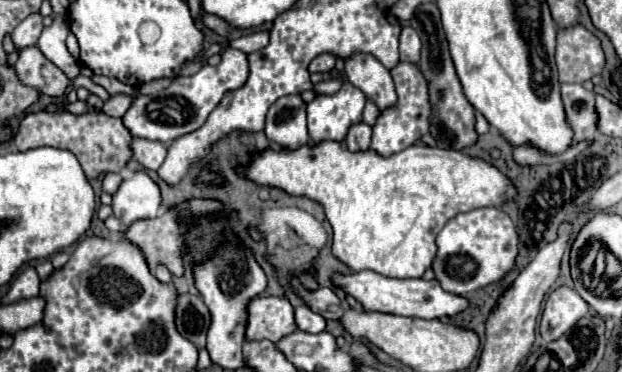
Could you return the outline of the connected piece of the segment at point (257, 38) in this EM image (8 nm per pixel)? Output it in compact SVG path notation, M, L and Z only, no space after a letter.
M253 32L253 34L247 34L247 36L241 36L241 38L233 40L231 46L245 52L245 54L251 54L251 52L257 52L257 50L265 48L267 42L269 42L267 32Z

